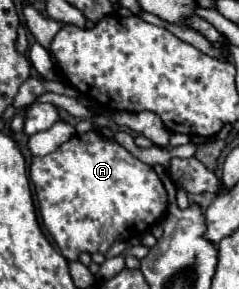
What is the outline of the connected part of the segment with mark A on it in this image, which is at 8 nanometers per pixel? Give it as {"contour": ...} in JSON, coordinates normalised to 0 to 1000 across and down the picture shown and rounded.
{"contour":[[[406,450],[314,464],[272,498],[255,498],[230,526],[138,547],[130,623],[155,657],[180,775],[222,817],[222,830],[238,837],[255,879],[289,907],[331,900],[331,879],[347,872],[448,879],[448,865],[481,837],[540,830],[556,817],[590,817],[623,803],[657,768],[682,761],[707,713],[699,657],[665,623],[665,609],[649,602],[649,588],[598,567],[590,554],[573,554],[548,526],[531,526],[490,491],[439,478]]]}

